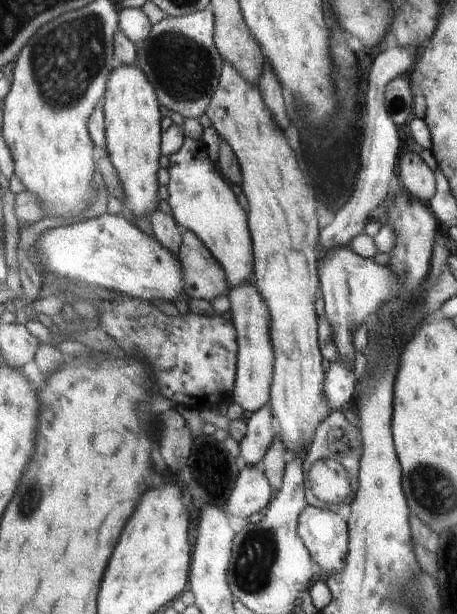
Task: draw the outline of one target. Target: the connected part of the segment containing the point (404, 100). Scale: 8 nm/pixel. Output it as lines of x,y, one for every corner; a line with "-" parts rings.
394,78
390,84
386,85
386,94
384,94
384,104
386,112
392,118
396,126
404,124
410,120
412,114
412,93
410,92
410,82
408,78

